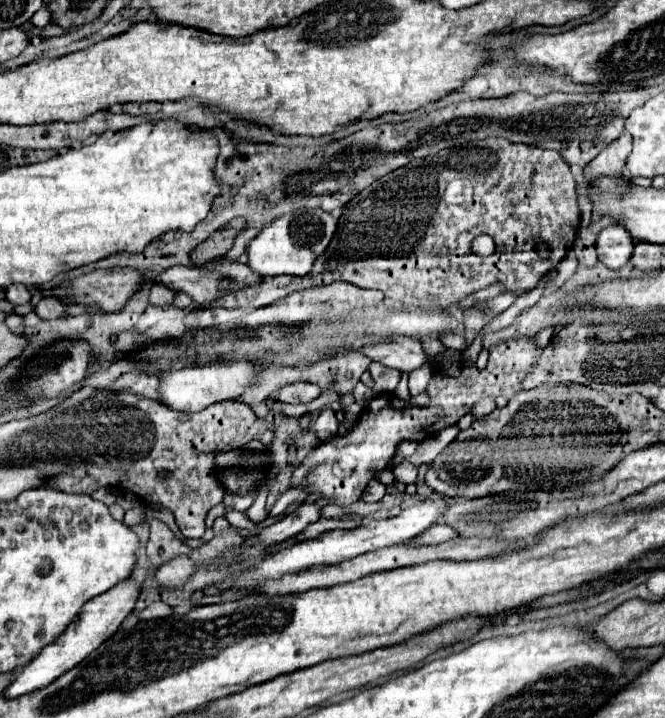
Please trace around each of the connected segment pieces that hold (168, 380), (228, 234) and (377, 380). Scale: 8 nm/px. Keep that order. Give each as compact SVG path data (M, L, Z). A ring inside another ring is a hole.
M246 361L212 363L212 365L200 365L200 367L184 367L180 371L168 371L164 373L164 377L160 377L158 401L172 411L196 413L216 401L238 399L242 391L252 383L256 373L260 373L260 369L256 369L254 365L248 365Z
M232 221L224 227L220 227L218 231L214 231L206 241L202 241L190 255L192 259L192 265L196 267L202 267L204 263L208 261L214 261L218 257L222 257L230 247L232 247L232 241L234 237L240 233L240 223Z
M370 363L368 367L372 379L374 379L374 395L380 395L380 393L392 393L396 389L396 385L400 383L400 371L398 369L388 369L380 363Z

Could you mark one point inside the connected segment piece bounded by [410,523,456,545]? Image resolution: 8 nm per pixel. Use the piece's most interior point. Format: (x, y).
(440, 532)

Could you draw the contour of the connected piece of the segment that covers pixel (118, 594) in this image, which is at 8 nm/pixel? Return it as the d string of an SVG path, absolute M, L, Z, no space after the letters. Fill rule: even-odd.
M128 579L128 581L122 581L116 587L112 587L108 593L104 593L104 595L94 597L92 601L88 601L88 605L84 605L80 617L56 639L56 643L44 647L42 653L36 655L22 669L22 673L6 687L4 697L6 699L16 699L16 697L28 695L28 693L32 693L36 689L44 689L56 677L64 675L68 669L72 669L80 661L84 661L84 657L88 657L88 653L92 653L94 649L98 649L100 643L104 643L108 637L112 637L112 633L116 633L116 629L122 625L122 621L126 619L126 615L134 609L134 603L136 603L140 591L142 591L142 585L138 585L132 579Z

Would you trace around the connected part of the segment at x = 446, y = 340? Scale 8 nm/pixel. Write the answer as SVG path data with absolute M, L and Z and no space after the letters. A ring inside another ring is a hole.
M460 334L444 335L439 341L447 350L463 352L467 349L464 337Z

